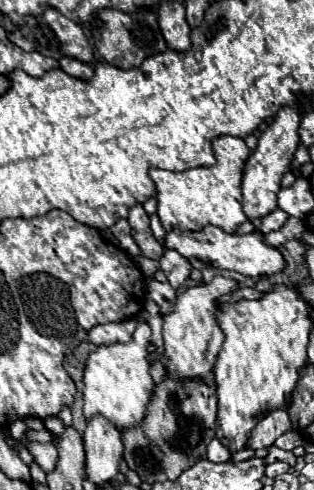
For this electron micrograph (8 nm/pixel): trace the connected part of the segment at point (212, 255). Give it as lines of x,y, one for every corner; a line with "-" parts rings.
208,225
208,227
204,227
204,231
198,231
198,233
174,229
166,235
164,247
166,249
176,249
186,259
198,257
202,261
212,263
218,269
238,271
238,273
248,275
248,277
274,275
274,273
280,273
286,267
282,251
278,247
266,245
262,231
252,231
252,233
246,233
246,235
238,235
238,233
226,233
226,231
222,231
214,225

